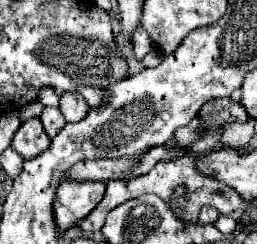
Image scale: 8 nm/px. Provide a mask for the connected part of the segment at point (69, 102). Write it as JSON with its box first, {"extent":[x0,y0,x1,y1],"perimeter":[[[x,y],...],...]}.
{"extent":[60,92,90,122],"perimeter":[[[68,92],[66,96],[60,98],[60,112],[64,114],[66,122],[80,122],[80,120],[84,120],[88,110],[90,108],[82,100],[82,96],[74,96],[72,92]]]}

